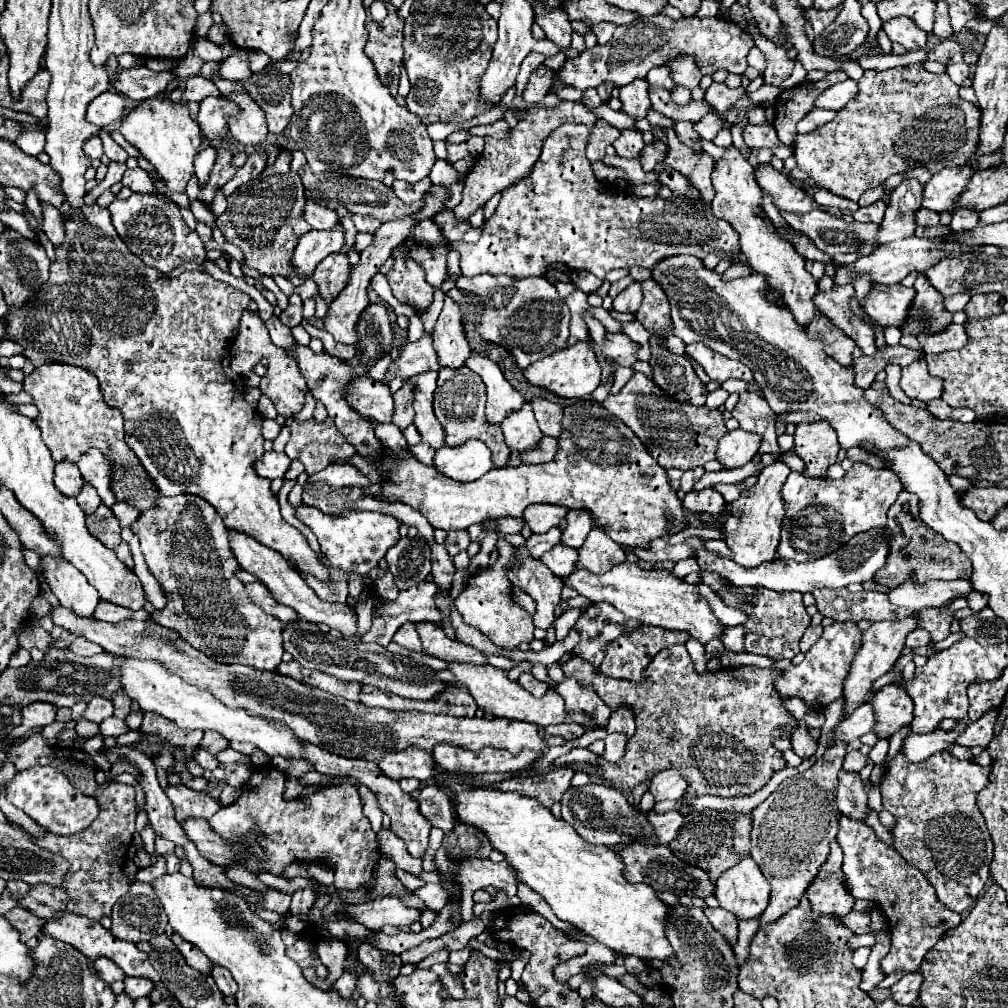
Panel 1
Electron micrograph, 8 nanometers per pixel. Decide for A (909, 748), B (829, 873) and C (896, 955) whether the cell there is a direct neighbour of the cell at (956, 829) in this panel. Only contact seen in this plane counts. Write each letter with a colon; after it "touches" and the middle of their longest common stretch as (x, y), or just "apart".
A: touches (921, 760)
B: apart
C: touches (926, 880)

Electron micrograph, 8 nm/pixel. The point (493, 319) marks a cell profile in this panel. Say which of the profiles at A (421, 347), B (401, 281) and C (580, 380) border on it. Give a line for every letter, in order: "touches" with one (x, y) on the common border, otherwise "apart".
A: apart
B: apart
C: touches (542, 357)

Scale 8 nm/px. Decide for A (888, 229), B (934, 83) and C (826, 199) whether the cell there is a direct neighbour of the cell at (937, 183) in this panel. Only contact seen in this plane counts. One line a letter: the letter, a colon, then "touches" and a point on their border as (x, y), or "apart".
A: touches (921, 196)
B: touches (947, 167)
C: apart

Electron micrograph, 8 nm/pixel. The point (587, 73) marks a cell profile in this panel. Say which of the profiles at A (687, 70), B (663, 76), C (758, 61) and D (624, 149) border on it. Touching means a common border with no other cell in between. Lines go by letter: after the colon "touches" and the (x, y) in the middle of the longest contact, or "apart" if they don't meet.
A: touches (692, 58)
B: touches (652, 68)
C: touches (747, 54)
D: apart

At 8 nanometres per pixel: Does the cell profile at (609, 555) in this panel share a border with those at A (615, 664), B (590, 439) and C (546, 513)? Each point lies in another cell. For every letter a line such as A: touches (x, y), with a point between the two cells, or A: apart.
A: apart
B: touches (609, 536)
C: apart

